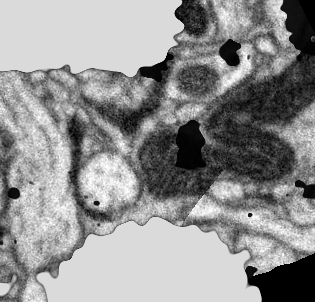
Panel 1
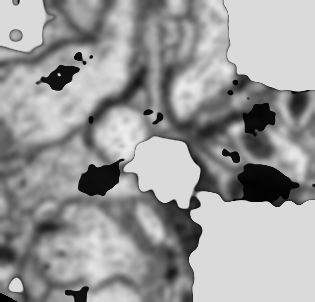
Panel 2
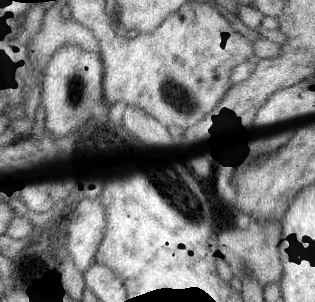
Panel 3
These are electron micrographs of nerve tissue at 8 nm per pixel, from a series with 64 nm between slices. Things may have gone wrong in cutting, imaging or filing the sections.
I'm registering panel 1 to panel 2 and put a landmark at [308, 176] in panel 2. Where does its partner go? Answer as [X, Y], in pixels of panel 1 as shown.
[254, 61]

